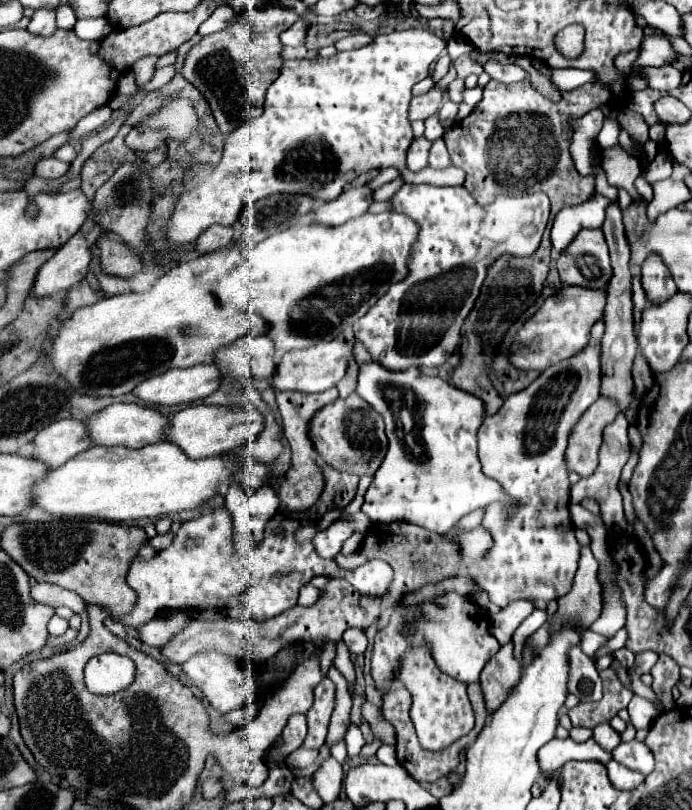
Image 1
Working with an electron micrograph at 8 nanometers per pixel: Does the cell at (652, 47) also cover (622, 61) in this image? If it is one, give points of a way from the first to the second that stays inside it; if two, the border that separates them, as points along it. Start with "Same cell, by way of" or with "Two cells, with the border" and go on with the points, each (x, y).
Two cells, with the border (634, 73), (632, 71), (632, 67), (635, 63), (635, 60), (637, 60), (637, 58), (639, 57), (640, 48)

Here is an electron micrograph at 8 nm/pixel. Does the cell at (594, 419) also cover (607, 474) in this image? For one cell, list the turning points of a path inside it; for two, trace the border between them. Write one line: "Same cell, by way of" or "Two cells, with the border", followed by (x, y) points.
Two cells, with the border (581, 477), (588, 478), (596, 472), (599, 465), (598, 451), (604, 427), (611, 423), (612, 419), (615, 419), (619, 413)

